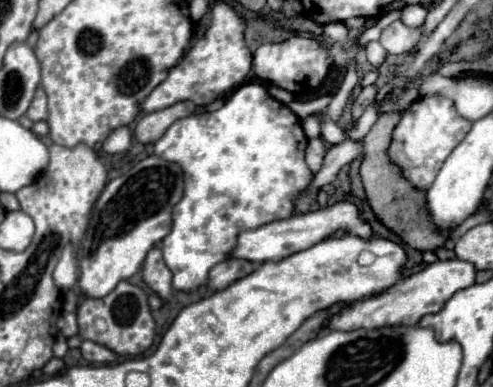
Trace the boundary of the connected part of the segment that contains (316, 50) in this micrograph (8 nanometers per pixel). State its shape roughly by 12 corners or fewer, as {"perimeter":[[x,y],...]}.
{"perimeter":[[300,35],[256,49],[256,75],[292,93],[318,87],[332,65]]}

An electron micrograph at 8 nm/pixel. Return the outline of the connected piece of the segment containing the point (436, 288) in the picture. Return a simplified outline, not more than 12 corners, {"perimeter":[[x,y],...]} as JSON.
{"perimeter":[[436,261],[344,305],[328,327],[414,325],[474,285],[476,269]]}

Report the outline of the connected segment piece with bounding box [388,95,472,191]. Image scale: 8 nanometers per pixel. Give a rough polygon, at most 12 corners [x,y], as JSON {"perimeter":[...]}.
{"perimeter":[[426,95],[402,111],[388,149],[428,191],[472,121]]}

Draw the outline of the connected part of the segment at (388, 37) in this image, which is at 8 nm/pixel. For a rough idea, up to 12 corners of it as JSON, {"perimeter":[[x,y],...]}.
{"perimeter":[[394,21],[380,43],[390,55],[410,55],[424,25],[406,27]]}

